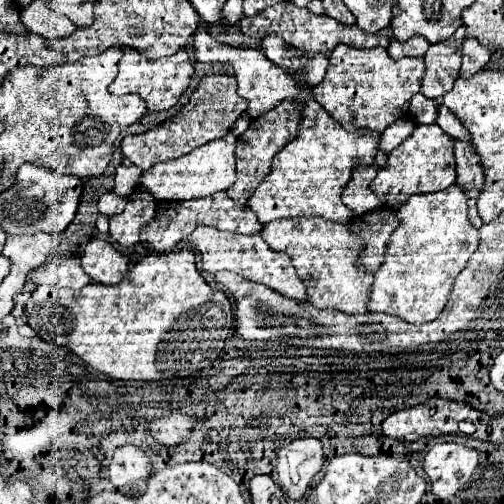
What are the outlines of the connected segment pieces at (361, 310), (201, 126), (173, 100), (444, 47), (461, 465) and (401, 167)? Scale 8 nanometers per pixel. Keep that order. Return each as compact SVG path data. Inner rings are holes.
M321 216L313 218L291 218L273 220L261 230L265 242L277 250L285 252L307 286L309 302L317 308L335 308L347 314L365 314L369 302L369 290L373 286L373 272L365 270L359 262L365 250L365 240L357 236L351 226L329 222Z
M209 74L209 76L201 78L197 90L189 98L189 104L185 104L185 108L181 108L181 112L175 118L155 126L153 130L145 132L145 134L125 136L121 142L121 150L123 150L127 162L139 166L141 170L149 170L149 166L153 166L157 162L185 156L191 150L195 150L197 146L209 144L215 138L223 138L231 130L233 122L237 118L241 118L241 114L245 110L247 110L247 102L245 102L245 98L241 98L237 94L235 76Z
M127 48L119 62L119 74L113 80L113 84L109 86L109 92L117 94L117 96L139 94L147 102L151 112L161 112L161 110L173 108L179 102L181 94L187 90L187 86L191 82L191 76L193 76L193 62L189 60L187 50L179 50L173 56L161 58L161 64L159 64L159 60L147 60L141 52Z
M459 28L449 40L441 44L431 44L425 54L425 76L421 80L421 94L431 100L441 98L455 84L457 66L461 66L461 44L465 40L465 30Z
M455 442L435 444L423 458L423 470L437 498L451 498L473 476L477 464L479 452Z
M417 124L413 134L397 146L389 158L387 164L379 170L377 178L369 184L369 188L377 194L381 204L385 208L399 208L399 204L407 202L413 194L425 194L425 192L439 192L455 184L455 158L453 158L453 138L447 136L437 124Z

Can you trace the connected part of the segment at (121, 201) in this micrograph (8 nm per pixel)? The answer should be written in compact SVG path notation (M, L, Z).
M107 192L99 198L99 212L105 216L115 216L115 214L121 214L121 210L125 210L125 204L127 204L127 198L117 196L115 192Z

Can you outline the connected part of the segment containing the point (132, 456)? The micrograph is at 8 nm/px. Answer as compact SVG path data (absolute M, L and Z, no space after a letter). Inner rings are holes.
M125 444L125 446L115 450L115 454L111 458L111 464L109 464L111 484L121 488L125 484L149 478L149 474L151 474L149 456L141 448Z

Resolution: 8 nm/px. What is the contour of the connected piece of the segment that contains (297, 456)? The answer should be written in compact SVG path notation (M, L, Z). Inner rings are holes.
M299 438L279 450L277 476L291 500L301 500L323 466L323 450L317 438Z

